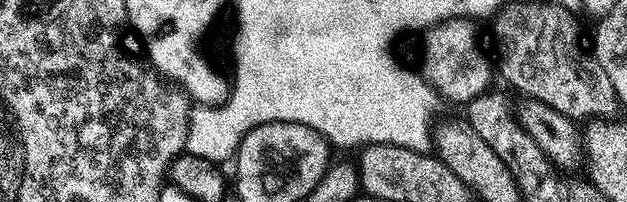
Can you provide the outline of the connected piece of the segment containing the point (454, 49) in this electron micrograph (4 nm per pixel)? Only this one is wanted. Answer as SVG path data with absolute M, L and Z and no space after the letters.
M467 18L444 20L442 24L433 24L422 33L423 68L420 69L420 76L438 97L444 97L459 106L465 106L473 98L488 91L492 85L492 61L490 64L486 54L479 49L479 40L471 24L474 23Z

